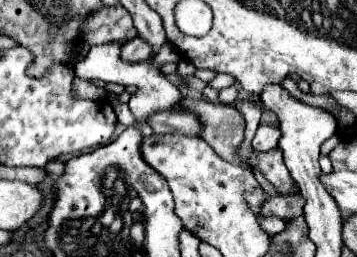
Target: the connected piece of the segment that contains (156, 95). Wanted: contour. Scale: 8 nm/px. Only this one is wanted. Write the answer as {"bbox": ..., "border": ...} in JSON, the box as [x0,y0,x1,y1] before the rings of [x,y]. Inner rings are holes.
{"bbox":[74,41,182,125],"border":[[[110,41],[110,43],[102,43],[102,45],[92,45],[88,55],[76,63],[74,67],[74,73],[80,77],[80,79],[97,79],[103,82],[111,82],[120,84],[123,86],[136,85],[136,91],[130,95],[130,101],[128,101],[128,107],[136,119],[136,123],[142,123],[146,125],[148,119],[160,111],[166,111],[166,109],[172,109],[180,99],[182,99],[182,93],[180,93],[180,87],[174,85],[164,73],[162,73],[162,67],[166,63],[178,63],[180,61],[180,55],[176,51],[176,47],[172,47],[172,43],[164,43],[160,47],[160,51],[146,59],[146,61],[138,61],[138,63],[132,63],[132,61],[126,61],[120,57],[120,51],[122,51],[122,43],[120,41]]]}

